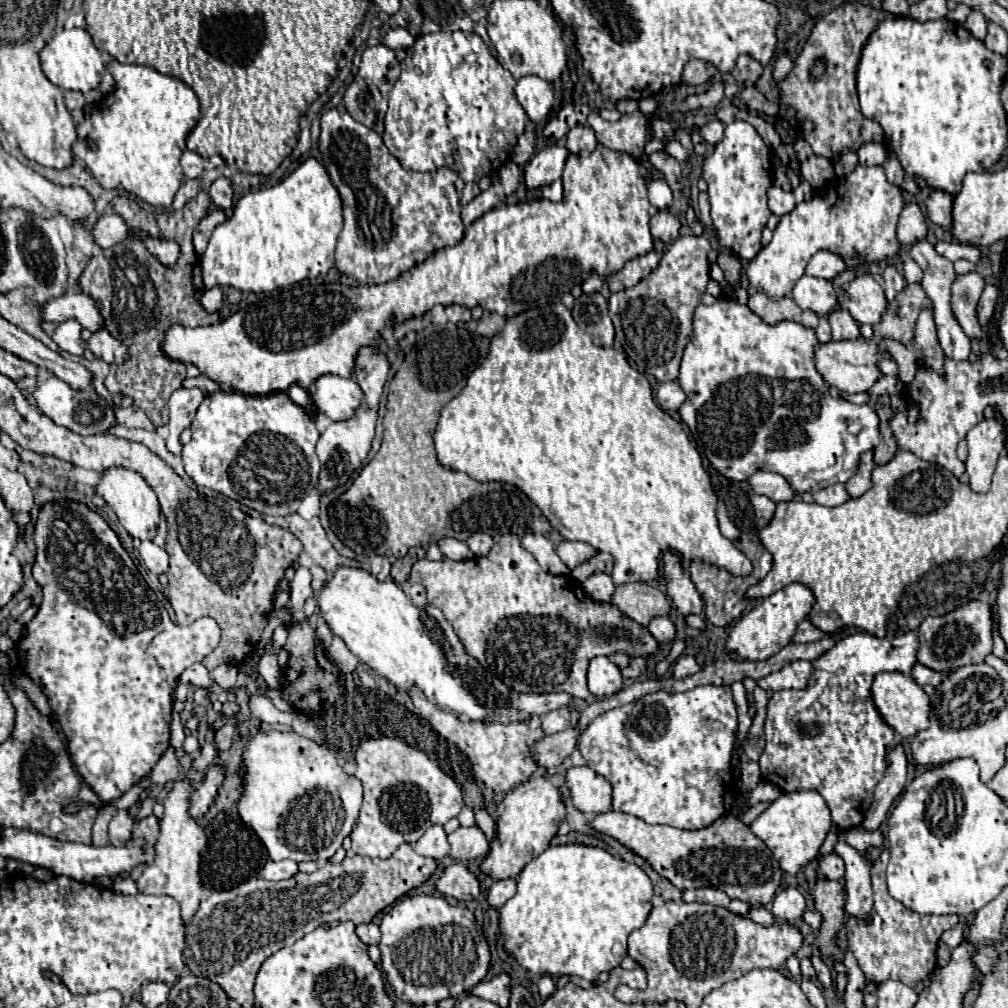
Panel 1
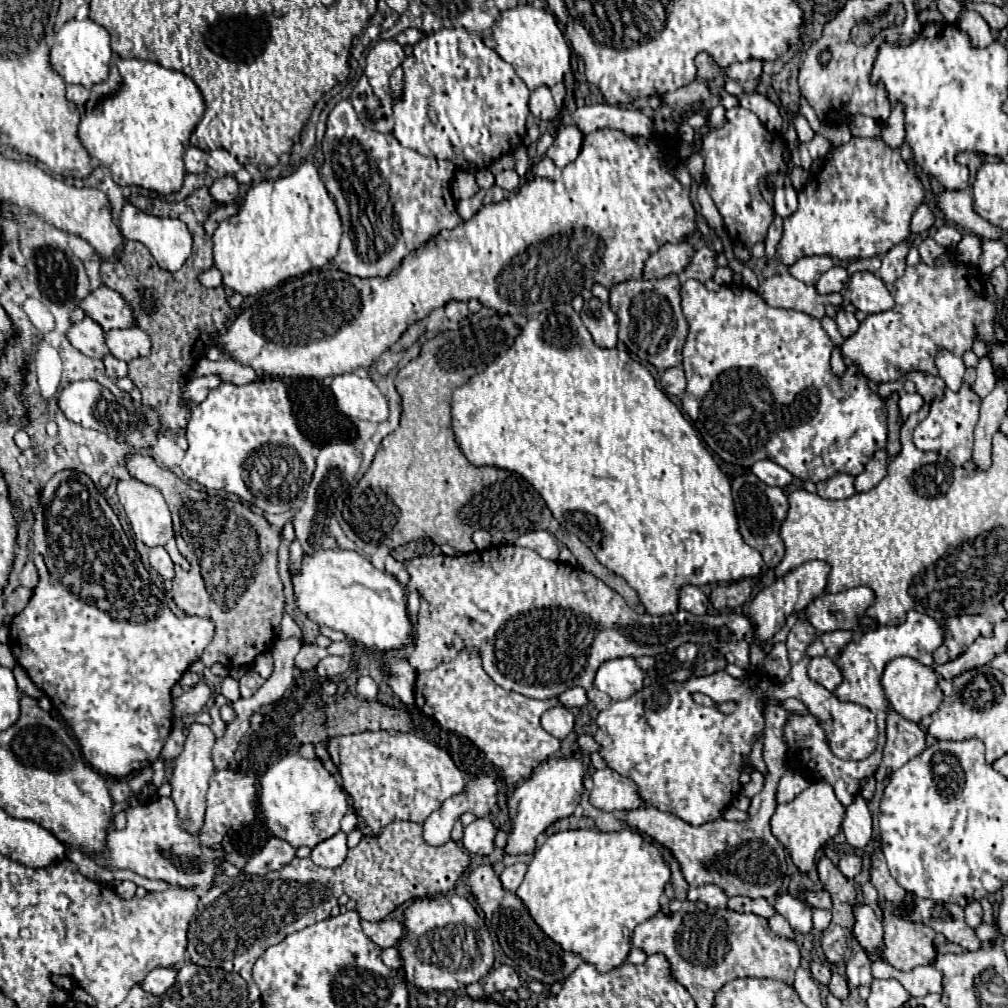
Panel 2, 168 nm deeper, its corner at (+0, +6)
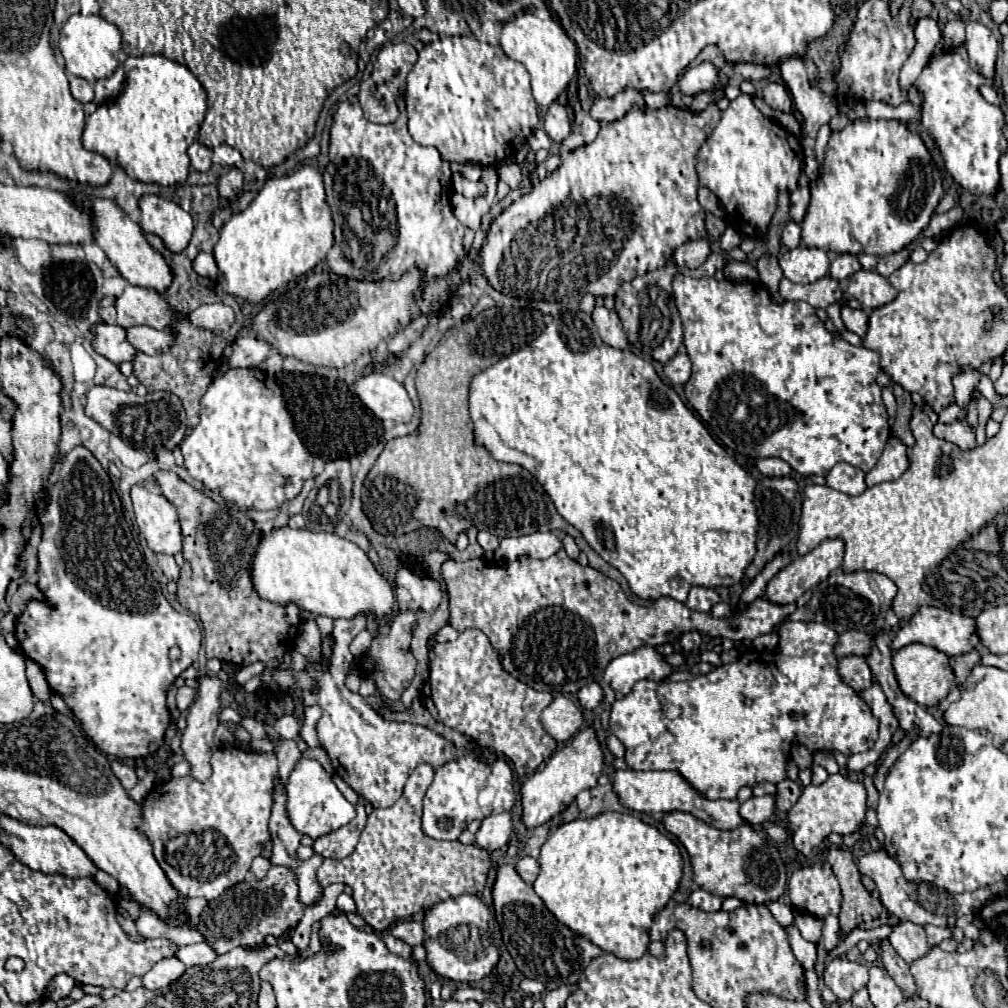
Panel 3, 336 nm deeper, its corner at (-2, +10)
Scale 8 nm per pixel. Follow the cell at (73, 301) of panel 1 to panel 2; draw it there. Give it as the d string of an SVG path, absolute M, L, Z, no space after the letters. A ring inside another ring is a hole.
M100 286L98 290L92 290L78 308L84 310L88 318L92 318L96 324L100 324L104 330L112 328L128 328L134 326L130 308L126 308L126 300L118 296L118 292Z

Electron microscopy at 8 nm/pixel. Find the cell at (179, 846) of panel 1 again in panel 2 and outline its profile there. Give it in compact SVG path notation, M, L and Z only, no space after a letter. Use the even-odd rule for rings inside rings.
M192 724L188 728L184 750L176 758L174 774L168 780L170 786L172 786L172 796L170 798L172 798L174 806L176 806L180 828L184 832L190 832L190 834L200 834L202 832L202 826L204 826L204 816L206 816L206 790L208 790L208 780L214 774L214 766L212 766L212 758L210 758L210 750L214 746L214 740L216 738L214 738L210 726Z

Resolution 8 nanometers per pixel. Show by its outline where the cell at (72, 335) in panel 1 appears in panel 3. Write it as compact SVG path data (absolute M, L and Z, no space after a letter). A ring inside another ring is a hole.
M98 324L94 330L94 348L114 364L132 362L138 350L126 340L126 330L118 324Z

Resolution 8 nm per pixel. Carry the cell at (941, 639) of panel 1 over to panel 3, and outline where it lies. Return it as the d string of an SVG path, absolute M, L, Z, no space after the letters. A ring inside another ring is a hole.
M972 650L968 654L962 654L962 656L952 656L950 658L950 664L952 664L952 670L956 674L956 682L958 686L964 684L964 680L968 678L970 670L974 668L974 664L980 662L980 652L978 650Z

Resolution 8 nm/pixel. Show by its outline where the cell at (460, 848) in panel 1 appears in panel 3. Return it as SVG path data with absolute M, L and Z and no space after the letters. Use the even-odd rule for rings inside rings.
M502 812L494 814L482 820L482 826L476 834L476 844L488 852L494 852L498 848L506 848L512 840L512 814Z

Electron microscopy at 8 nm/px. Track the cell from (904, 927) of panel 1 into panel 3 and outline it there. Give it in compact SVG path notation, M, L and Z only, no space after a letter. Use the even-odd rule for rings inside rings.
M902 922L900 926L896 926L888 940L890 940L892 948L896 950L896 954L908 964L912 960L924 956L930 950L930 946L926 942L924 926L916 926L912 922Z

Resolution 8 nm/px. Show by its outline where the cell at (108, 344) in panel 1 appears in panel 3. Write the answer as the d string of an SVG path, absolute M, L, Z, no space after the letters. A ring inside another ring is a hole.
M132 326L126 332L128 332L128 342L138 352L144 352L148 356L164 354L174 344L174 336L172 334L154 330L150 326Z

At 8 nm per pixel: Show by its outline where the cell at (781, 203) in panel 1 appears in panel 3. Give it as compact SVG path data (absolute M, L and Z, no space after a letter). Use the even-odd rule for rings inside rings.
M798 187L790 194L790 218L798 224L802 224L808 204L810 201L810 190L808 187Z

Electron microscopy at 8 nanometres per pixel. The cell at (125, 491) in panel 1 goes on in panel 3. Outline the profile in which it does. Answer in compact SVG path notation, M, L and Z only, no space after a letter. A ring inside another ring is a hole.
M134 486L132 488L132 502L134 502L134 512L136 512L136 522L140 528L140 534L146 538L148 548L156 554L170 554L174 556L176 552L182 550L182 534L180 534L180 522L176 508L158 492L150 492L144 486Z

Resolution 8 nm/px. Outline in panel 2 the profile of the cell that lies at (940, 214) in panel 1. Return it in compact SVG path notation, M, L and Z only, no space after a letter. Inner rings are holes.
M944 190L936 194L936 208L942 212L946 222L956 224L980 238L1000 238L1002 230L982 220L972 208L972 196L966 190Z

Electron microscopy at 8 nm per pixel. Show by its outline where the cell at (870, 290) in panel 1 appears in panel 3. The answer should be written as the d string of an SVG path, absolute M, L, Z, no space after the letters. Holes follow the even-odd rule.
M860 270L850 276L848 294L854 296L866 312L880 308L896 298L896 288L874 270Z

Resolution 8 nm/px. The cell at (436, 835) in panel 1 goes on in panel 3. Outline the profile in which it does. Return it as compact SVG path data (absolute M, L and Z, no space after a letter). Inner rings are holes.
M460 756L460 758L450 760L450 762L436 768L434 780L432 780L432 784L428 786L428 790L424 794L422 832L428 838L434 838L434 840L458 840L460 832L466 830L466 826L472 820L484 820L486 816L512 810L514 802L516 802L514 778L512 778L512 770L510 770L506 760L496 760L492 764L486 764L486 762L482 762L482 760L474 758L474 756Z

